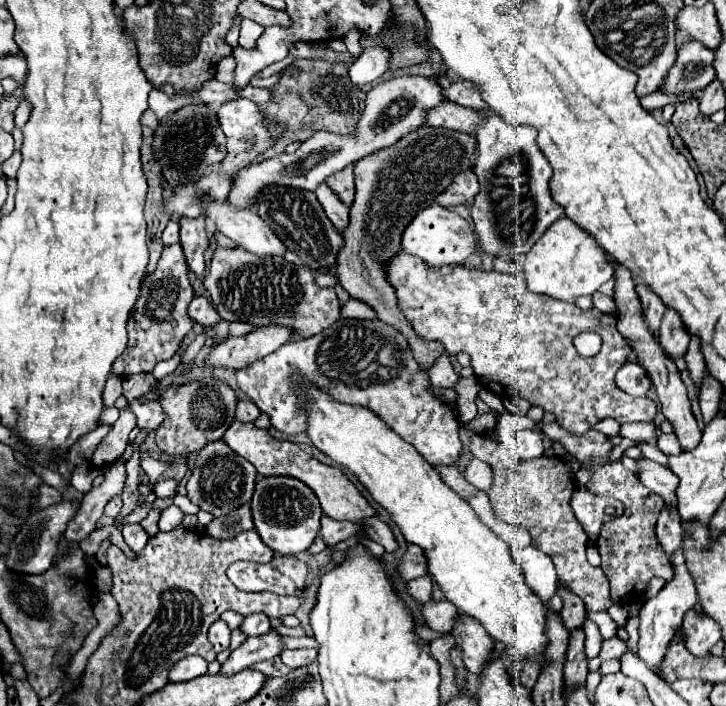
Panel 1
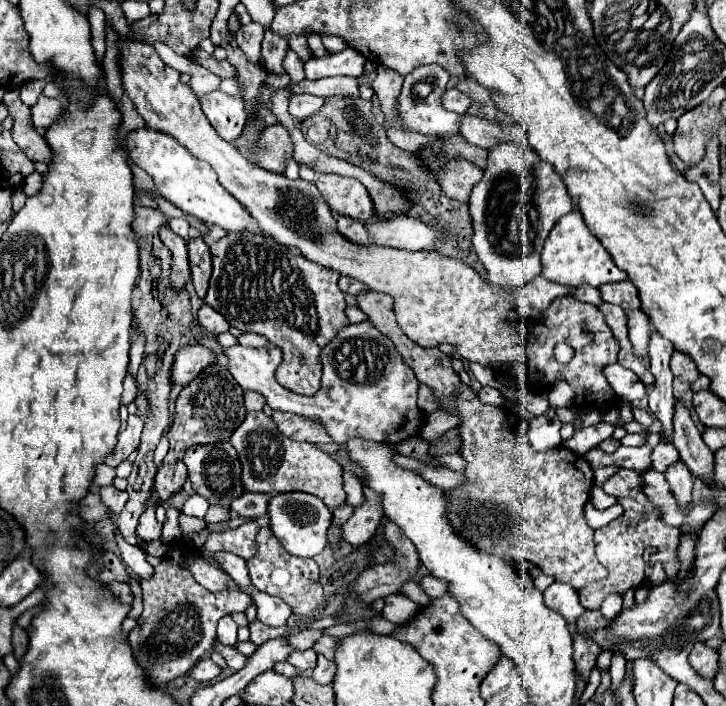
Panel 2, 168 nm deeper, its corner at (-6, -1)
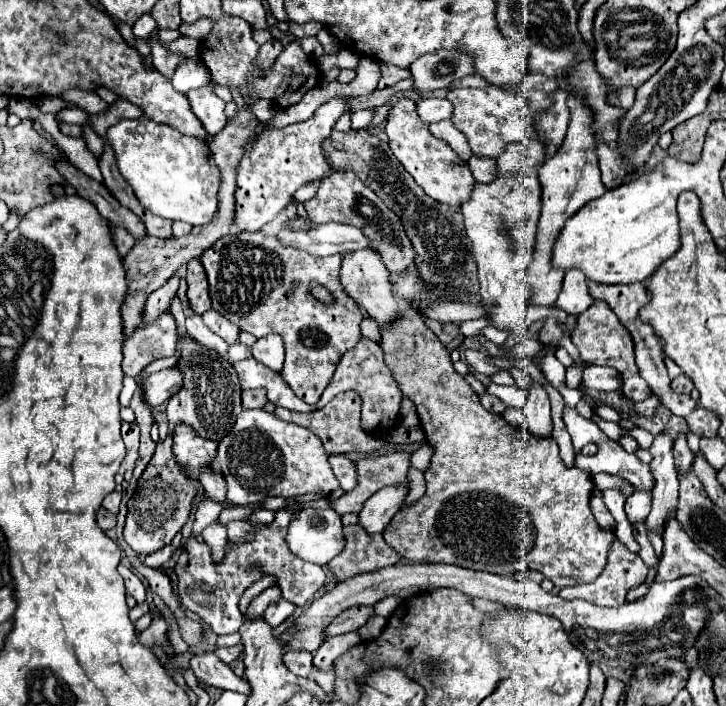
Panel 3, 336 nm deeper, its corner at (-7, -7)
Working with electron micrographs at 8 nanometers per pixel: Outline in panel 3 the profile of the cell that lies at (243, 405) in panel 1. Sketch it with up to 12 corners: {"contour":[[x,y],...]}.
{"contour":[[263,388],[243,390],[243,408],[263,408]]}

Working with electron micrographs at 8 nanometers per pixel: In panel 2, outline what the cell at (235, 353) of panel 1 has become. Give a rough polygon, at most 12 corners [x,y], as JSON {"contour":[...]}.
{"contour":[[202,344],[176,354],[172,382],[188,384],[218,354]]}

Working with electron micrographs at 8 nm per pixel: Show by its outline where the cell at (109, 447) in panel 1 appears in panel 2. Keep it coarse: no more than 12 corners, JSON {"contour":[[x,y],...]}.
{"contour":[[128,416],[126,430],[118,436],[118,448],[106,456],[116,468],[138,446],[144,420]]}

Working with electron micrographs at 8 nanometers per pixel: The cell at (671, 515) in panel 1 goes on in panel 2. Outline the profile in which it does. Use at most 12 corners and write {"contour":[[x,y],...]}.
{"contour":[[686,464],[666,470],[670,492],[678,508],[692,502],[692,476]]}

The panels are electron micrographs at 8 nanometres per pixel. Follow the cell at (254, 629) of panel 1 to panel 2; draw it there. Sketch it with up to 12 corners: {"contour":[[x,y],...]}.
{"contour":[[256,586],[248,590],[266,626],[284,626],[292,608]]}

